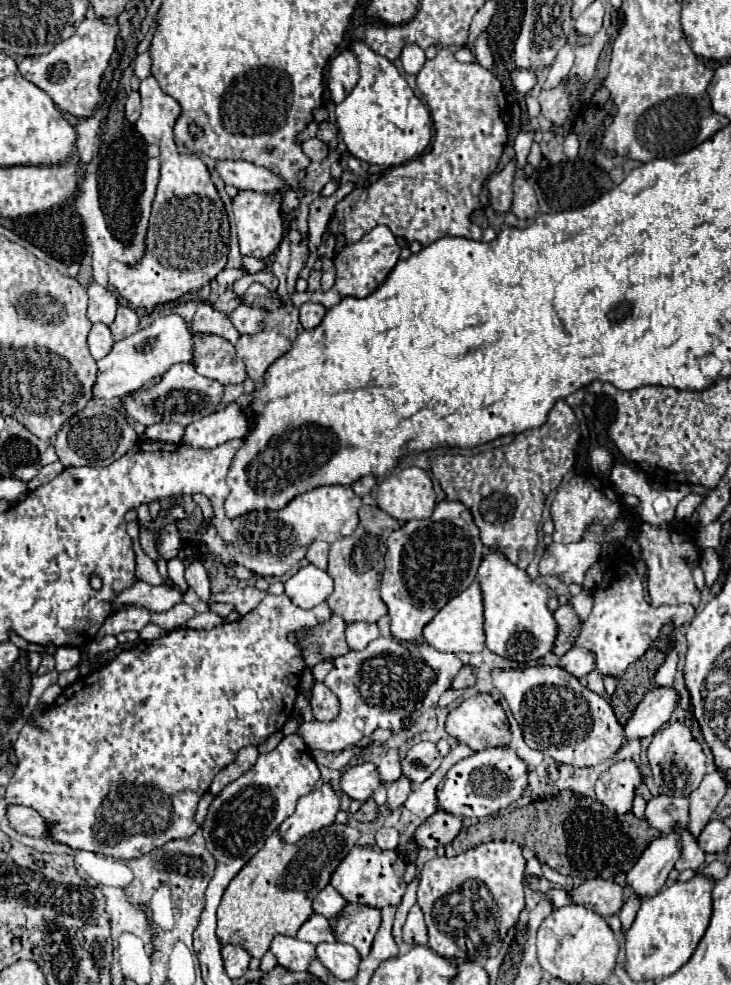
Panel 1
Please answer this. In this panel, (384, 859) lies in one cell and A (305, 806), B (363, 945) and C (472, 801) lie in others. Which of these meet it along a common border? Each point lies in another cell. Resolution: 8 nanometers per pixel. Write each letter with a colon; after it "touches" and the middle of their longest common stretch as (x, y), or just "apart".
A: apart
B: touches (364, 904)
C: apart

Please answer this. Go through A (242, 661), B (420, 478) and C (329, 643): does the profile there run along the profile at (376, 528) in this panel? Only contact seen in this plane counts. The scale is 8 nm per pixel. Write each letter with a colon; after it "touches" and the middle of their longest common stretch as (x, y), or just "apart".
A: touches (328, 607)
B: touches (389, 514)
C: touches (340, 617)

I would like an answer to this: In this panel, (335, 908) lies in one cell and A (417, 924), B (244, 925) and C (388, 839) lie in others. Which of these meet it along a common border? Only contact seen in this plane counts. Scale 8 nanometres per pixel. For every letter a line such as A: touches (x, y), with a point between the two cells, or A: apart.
A: apart
B: touches (316, 897)
C: apart

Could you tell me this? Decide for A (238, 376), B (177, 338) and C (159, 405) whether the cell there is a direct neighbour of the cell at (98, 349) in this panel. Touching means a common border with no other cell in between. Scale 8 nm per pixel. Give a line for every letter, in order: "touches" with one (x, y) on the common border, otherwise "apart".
A: apart
B: touches (107, 354)
C: apart

